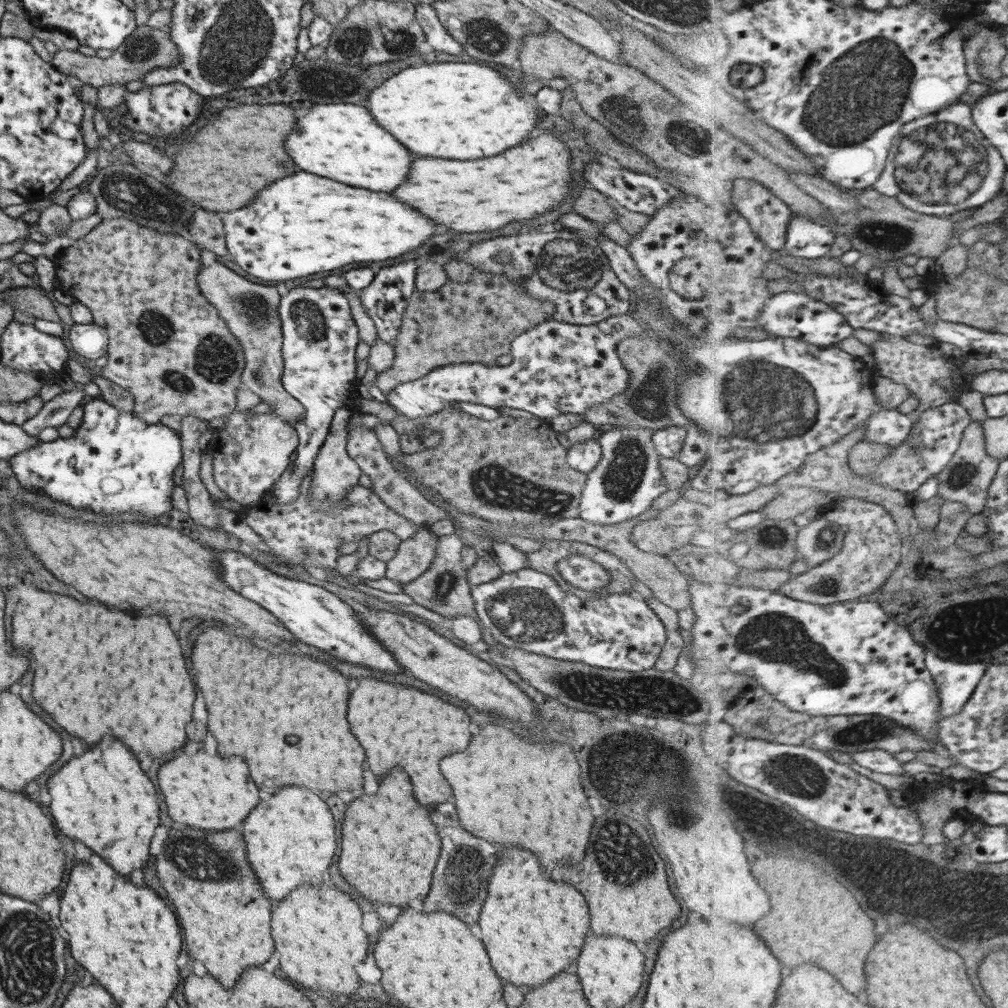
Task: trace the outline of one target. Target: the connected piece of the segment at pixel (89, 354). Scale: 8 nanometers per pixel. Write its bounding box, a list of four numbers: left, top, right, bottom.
[68,323,109,363]

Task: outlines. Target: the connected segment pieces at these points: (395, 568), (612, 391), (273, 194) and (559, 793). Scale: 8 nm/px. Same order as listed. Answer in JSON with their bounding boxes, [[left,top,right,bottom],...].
[[385,528,438,586],[384,312,646,419],[222,172,436,282],[440,724,594,870]]

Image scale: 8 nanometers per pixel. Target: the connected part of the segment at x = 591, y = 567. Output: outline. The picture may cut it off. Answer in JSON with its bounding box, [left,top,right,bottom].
[555,556,611,591]

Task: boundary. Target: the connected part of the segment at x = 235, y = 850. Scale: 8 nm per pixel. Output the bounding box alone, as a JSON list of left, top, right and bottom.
[156,824,275,988]

